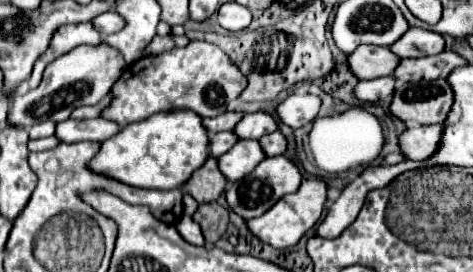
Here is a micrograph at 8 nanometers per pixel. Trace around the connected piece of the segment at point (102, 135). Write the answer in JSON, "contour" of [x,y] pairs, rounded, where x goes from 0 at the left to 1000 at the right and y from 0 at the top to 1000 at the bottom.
{"contour":[[[218,430],[205,438],[180,438],[159,445],[142,438],[133,452],[121,452],[116,504],[133,526],[159,526],[159,518],[222,518],[235,496],[243,496],[252,467],[239,445],[226,445]]]}

